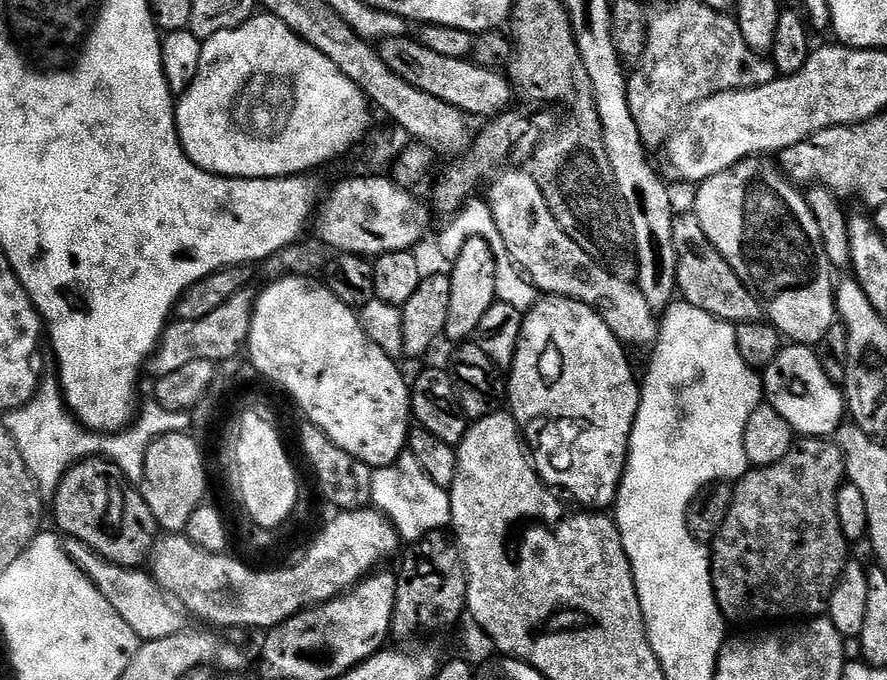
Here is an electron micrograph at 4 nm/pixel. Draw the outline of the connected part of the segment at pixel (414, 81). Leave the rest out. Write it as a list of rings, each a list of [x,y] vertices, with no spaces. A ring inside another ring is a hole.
[[[407,39],[398,40],[395,42],[388,42],[388,43],[385,43],[385,45],[386,45],[385,48],[382,48],[382,55],[384,60],[387,62],[387,64],[389,64],[389,66],[391,66],[393,72],[396,72],[398,75],[400,75],[400,77],[402,77],[406,82],[410,82],[410,86],[414,86],[418,90],[422,90],[426,94],[430,94],[431,96],[433,96],[434,98],[438,98],[442,102],[450,102],[450,106],[454,106],[455,108],[457,108],[457,110],[465,114],[469,114],[470,116],[471,114],[474,116],[480,116],[483,114],[484,112],[484,83],[487,82],[488,74],[490,74],[489,69],[487,67],[480,67],[476,64],[472,64],[468,60],[459,60],[458,58],[448,58],[443,54],[436,54],[433,49],[428,49],[427,46],[417,42],[409,42]]]

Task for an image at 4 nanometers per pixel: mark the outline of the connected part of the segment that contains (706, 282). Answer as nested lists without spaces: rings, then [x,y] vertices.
[[[708,246],[705,247],[705,252],[699,252],[698,249],[692,248],[684,256],[684,261],[680,264],[680,288],[683,299],[692,303],[702,310],[706,310],[710,316],[715,316],[717,320],[731,322],[737,326],[746,324],[759,325],[760,319],[763,321],[766,316],[765,309],[762,307],[759,299],[752,297],[754,294],[753,289],[742,279],[741,273],[735,272],[733,265],[725,260],[715,248]]]

